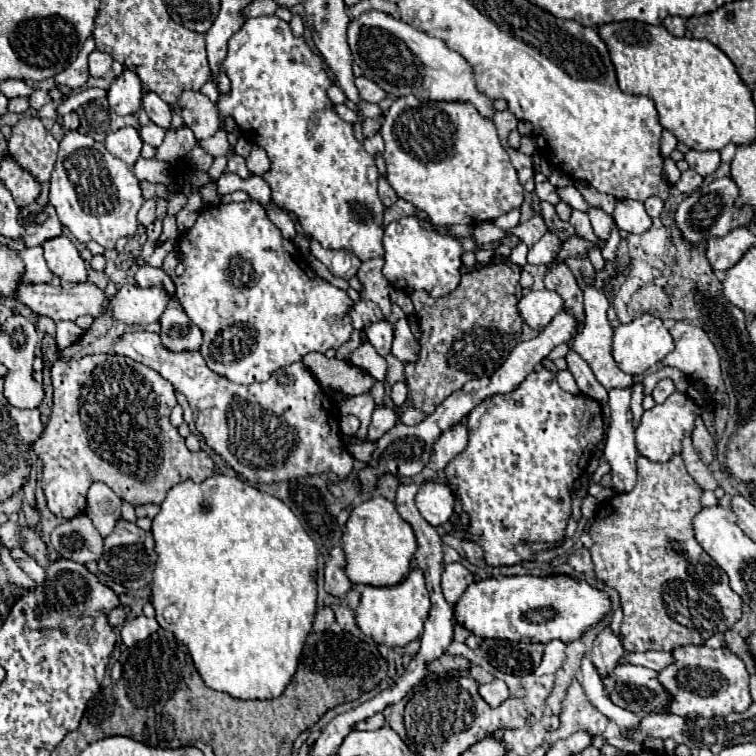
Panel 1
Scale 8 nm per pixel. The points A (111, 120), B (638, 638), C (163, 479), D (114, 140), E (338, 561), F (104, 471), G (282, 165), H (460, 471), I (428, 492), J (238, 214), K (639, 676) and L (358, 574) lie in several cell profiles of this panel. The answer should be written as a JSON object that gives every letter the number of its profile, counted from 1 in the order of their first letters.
{"A":1,"B":2,"C":3,"D":4,"E":5,"F":3,"G":6,"H":7,"I":8,"J":9,"K":10,"L":11}

